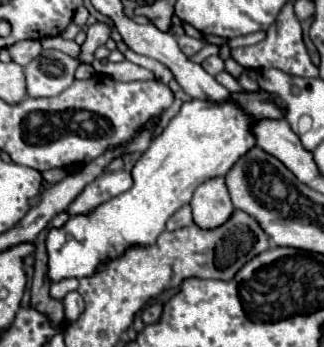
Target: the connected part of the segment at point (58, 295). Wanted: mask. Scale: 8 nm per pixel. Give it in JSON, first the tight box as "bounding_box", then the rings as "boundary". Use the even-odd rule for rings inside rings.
{"bounding_box":[51,277,79,299],"boundary":[[[75,277],[61,279],[61,281],[57,281],[57,283],[51,285],[51,297],[55,297],[55,299],[63,299],[69,291],[75,291],[77,285],[79,285],[79,279],[75,279]]]}

